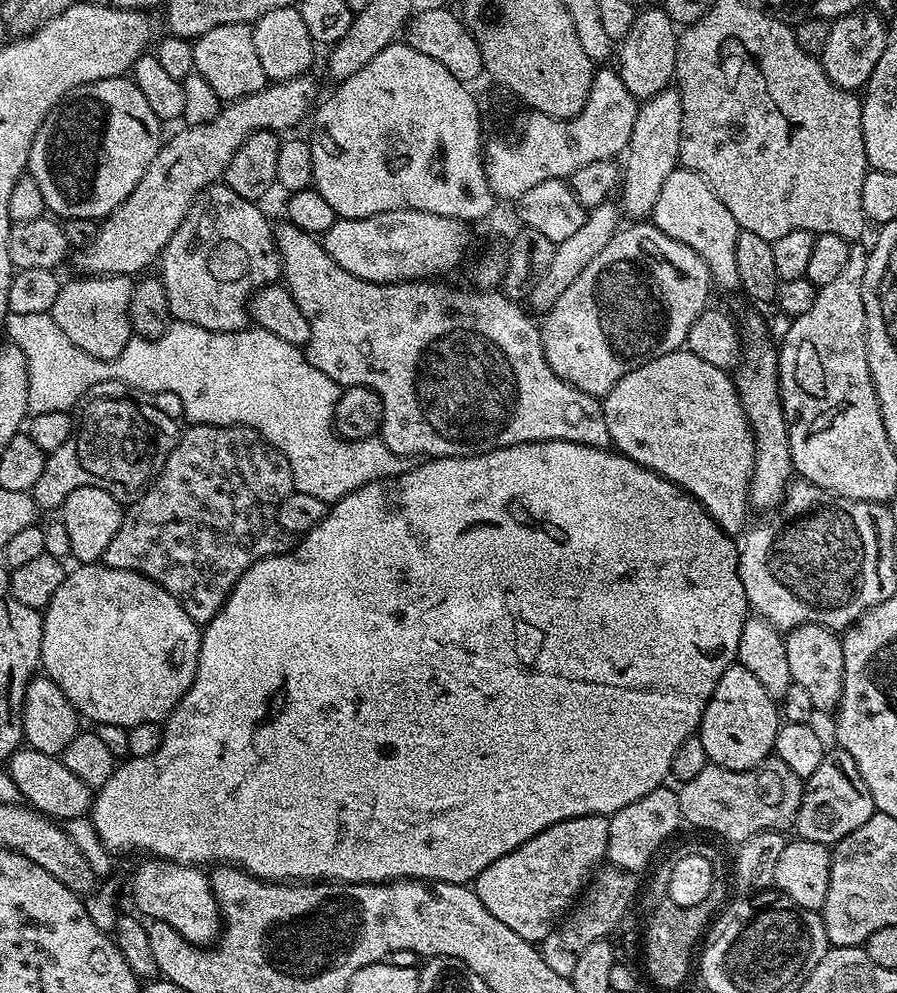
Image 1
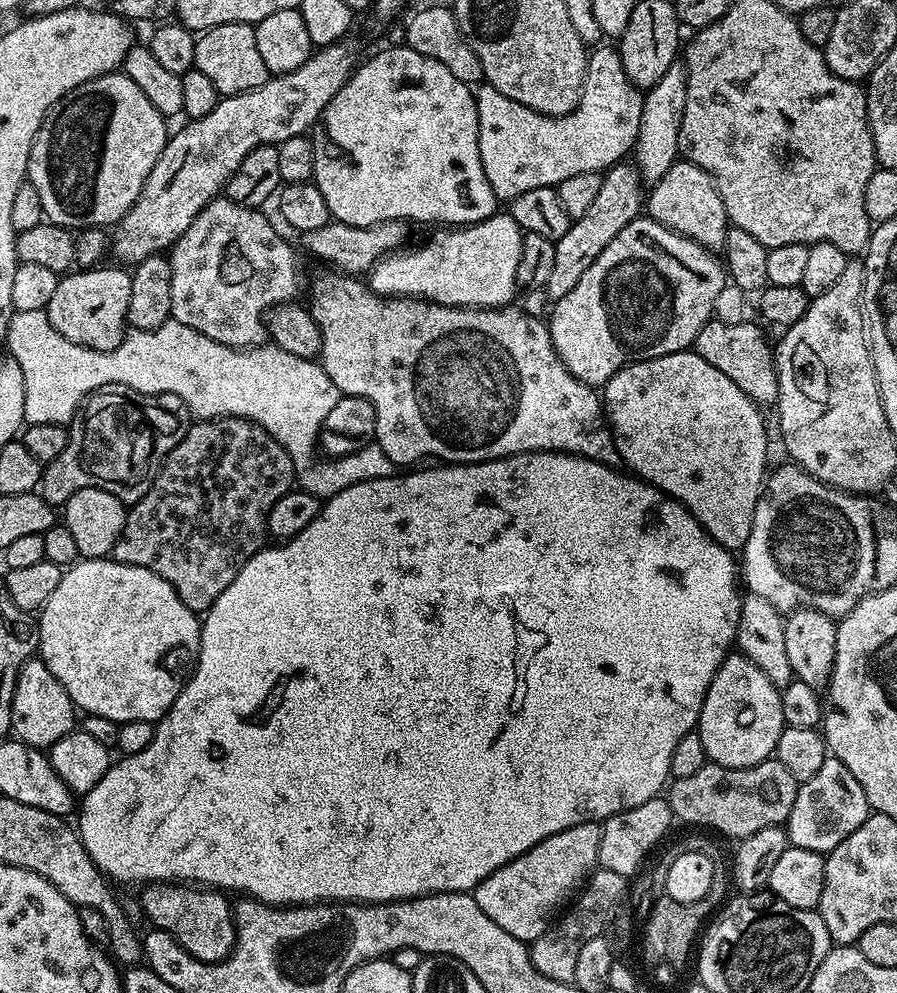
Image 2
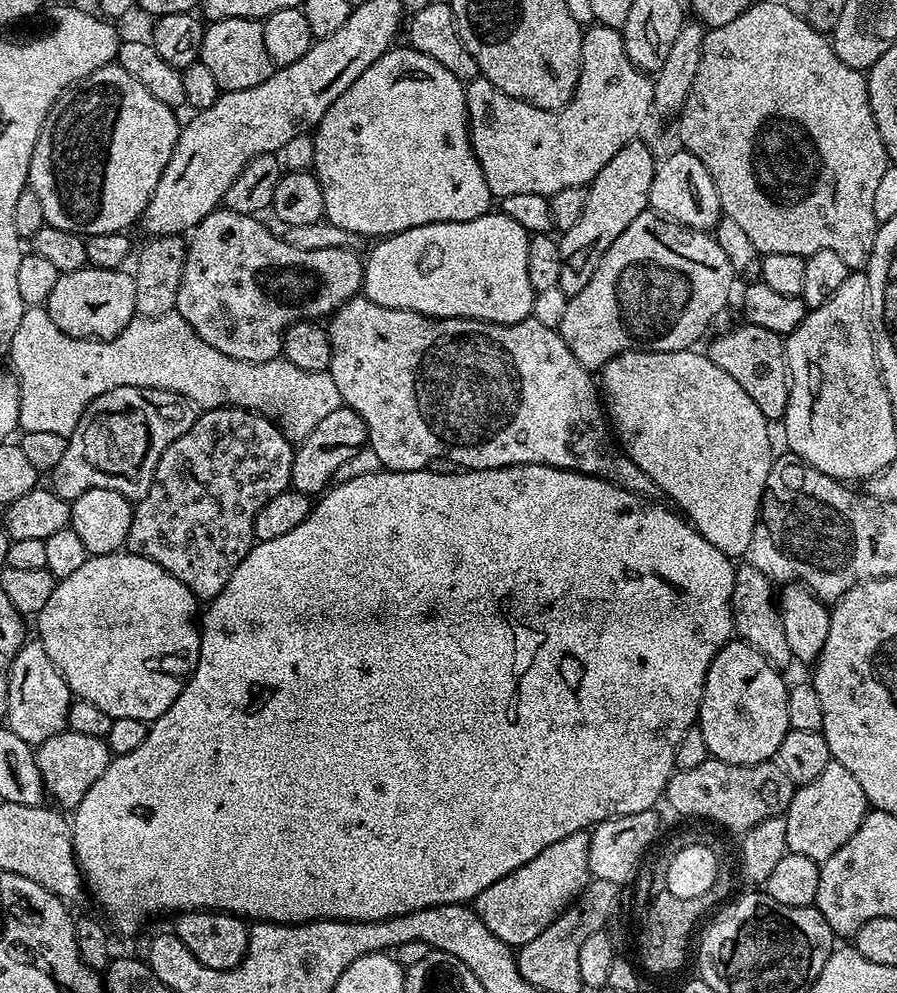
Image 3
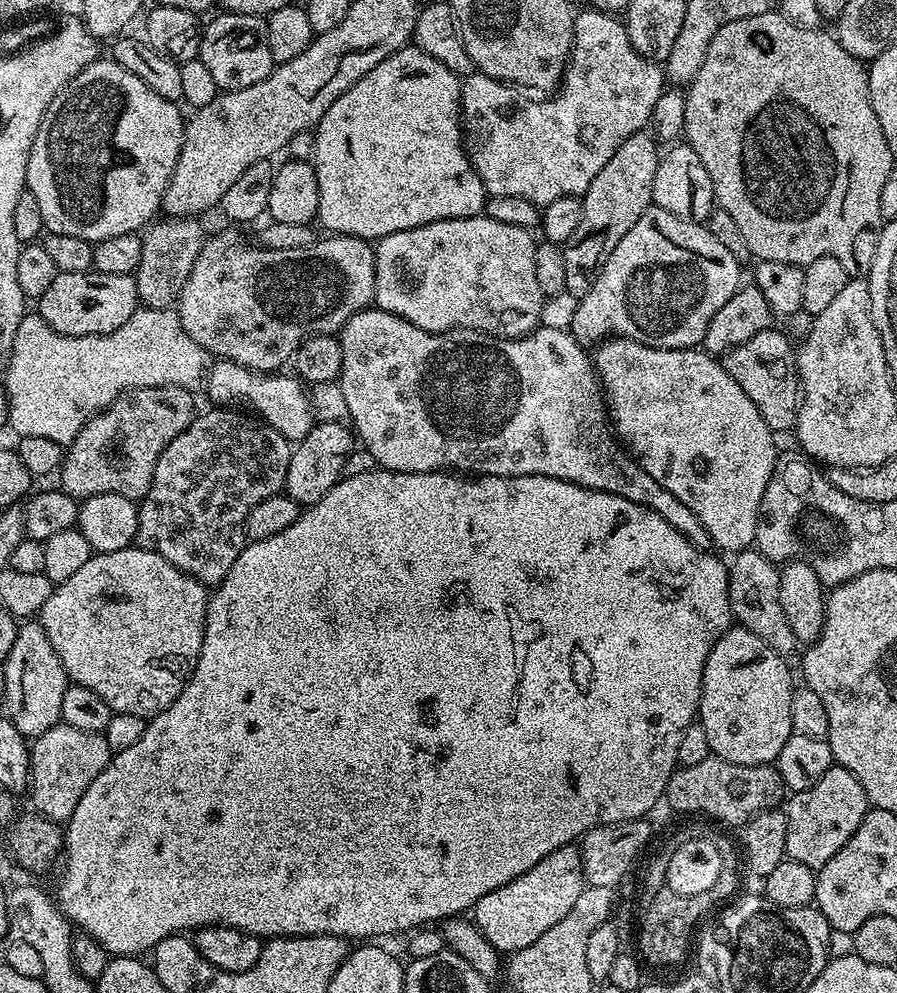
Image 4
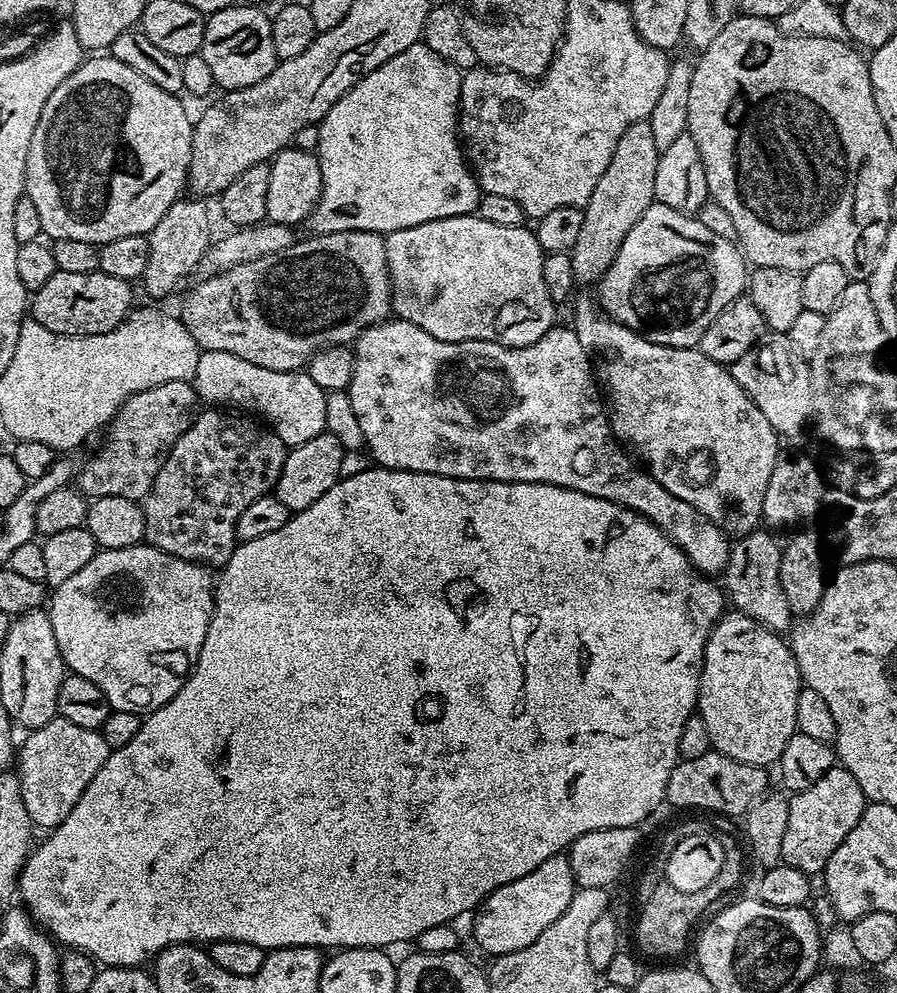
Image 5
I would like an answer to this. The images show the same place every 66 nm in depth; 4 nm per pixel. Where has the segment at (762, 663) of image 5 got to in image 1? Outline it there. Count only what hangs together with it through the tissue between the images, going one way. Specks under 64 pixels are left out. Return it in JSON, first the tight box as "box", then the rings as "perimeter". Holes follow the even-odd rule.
{"box":[698,662,781,772],"perimeter":[[[737,662],[725,670],[722,678],[718,678],[718,686],[714,686],[714,694],[700,719],[698,735],[702,746],[706,746],[711,763],[732,772],[741,772],[769,759],[776,747],[776,735],[781,723],[777,701],[766,694],[762,682],[758,682],[746,666]]]}

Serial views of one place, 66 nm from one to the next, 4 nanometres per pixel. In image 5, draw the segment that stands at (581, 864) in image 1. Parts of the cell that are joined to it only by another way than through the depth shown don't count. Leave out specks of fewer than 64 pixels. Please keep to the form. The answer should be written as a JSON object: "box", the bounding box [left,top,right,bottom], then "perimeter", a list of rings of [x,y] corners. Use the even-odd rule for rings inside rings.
{"box":[472,855,576,958],"perimeter":[[[567,855],[546,858],[546,862],[530,870],[530,874],[522,874],[522,878],[506,882],[506,886],[498,886],[485,898],[472,924],[472,936],[477,946],[489,952],[492,958],[514,954],[514,950],[530,946],[530,942],[534,942],[534,938],[538,938],[550,922],[555,922],[566,906],[570,906],[570,898],[576,889],[576,879],[570,870]]]}

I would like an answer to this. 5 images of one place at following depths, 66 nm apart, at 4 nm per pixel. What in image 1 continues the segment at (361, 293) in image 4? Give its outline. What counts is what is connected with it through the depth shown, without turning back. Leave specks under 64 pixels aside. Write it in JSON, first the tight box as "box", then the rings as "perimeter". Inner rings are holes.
{"box":[158,182,281,332],"perimeter":[[[223,182],[211,184],[196,195],[196,201],[188,208],[186,218],[174,230],[174,238],[166,242],[158,257],[158,275],[166,290],[168,315],[182,324],[202,326],[211,332],[240,332],[249,327],[248,302],[252,293],[281,279],[280,252],[276,248],[274,224],[264,217],[261,205],[247,200]]]}

